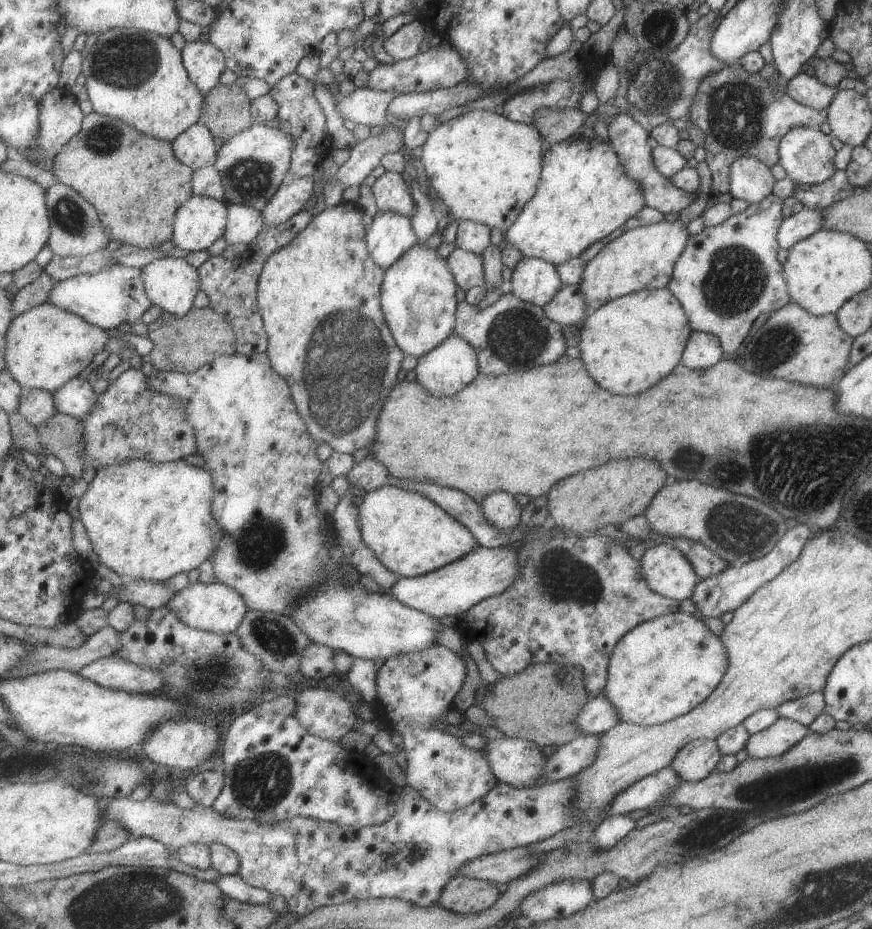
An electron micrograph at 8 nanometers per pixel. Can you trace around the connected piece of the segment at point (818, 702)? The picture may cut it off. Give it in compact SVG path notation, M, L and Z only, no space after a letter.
M822 691L811 693L810 695L793 699L776 706L778 717L783 717L799 724L810 725L824 707L824 696Z

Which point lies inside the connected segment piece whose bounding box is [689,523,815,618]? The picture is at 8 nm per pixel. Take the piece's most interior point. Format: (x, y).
(712, 596)

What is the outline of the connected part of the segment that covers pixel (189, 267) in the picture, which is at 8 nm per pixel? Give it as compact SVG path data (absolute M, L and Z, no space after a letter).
M166 257L154 260L144 266L145 288L149 298L159 305L167 313L173 313L184 317L194 307L194 302L199 291L202 290L202 278L200 271L194 267L185 257Z

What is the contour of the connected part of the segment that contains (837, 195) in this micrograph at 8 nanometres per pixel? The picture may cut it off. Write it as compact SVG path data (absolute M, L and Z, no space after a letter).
M835 170L826 181L814 185L794 184L792 196L807 209L822 209L848 197L854 191L845 172Z

